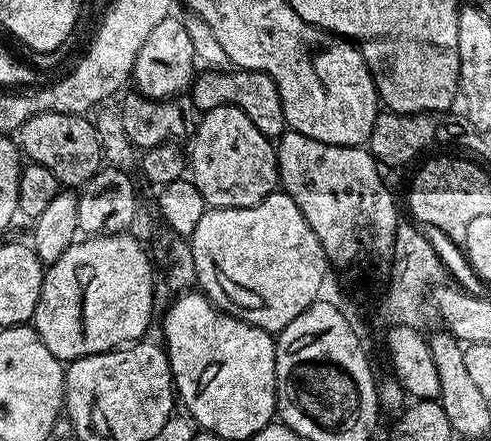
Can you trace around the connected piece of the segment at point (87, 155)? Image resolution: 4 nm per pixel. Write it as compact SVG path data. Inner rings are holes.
M54 111L34 115L17 131L16 138L20 143L21 153L30 162L48 168L48 172L52 172L52 176L56 176L63 187L80 188L85 182L92 180L98 170L103 169L100 140L89 117Z

